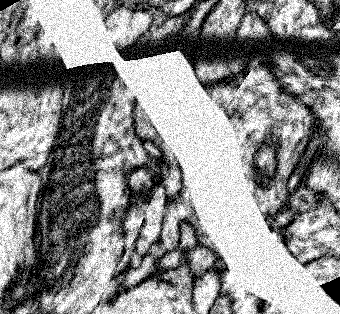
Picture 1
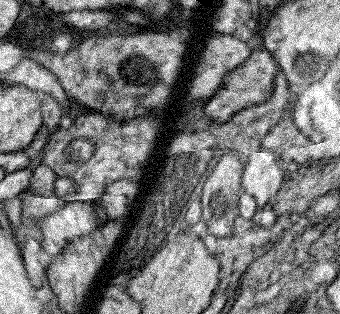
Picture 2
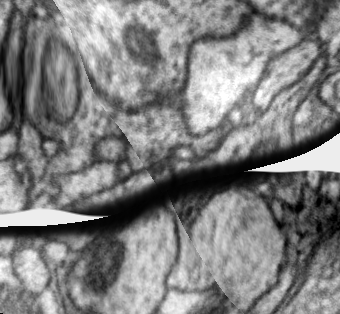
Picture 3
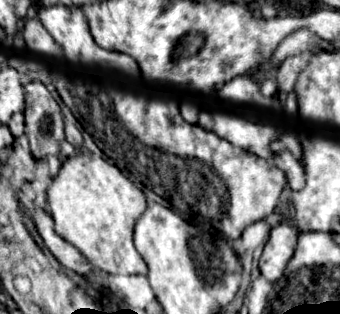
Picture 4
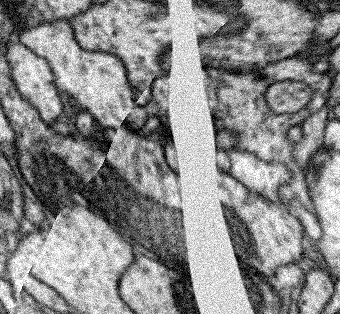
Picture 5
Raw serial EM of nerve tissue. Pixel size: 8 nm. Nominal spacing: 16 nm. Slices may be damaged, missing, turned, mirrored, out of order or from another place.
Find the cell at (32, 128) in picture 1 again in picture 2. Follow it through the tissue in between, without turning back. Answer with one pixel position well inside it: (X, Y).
(177, 287)

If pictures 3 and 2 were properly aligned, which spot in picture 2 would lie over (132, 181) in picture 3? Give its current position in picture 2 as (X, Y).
(109, 228)

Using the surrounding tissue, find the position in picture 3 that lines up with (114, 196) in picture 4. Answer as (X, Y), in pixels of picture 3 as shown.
(218, 232)

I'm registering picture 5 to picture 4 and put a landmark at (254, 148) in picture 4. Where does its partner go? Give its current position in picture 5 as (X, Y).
(266, 192)

